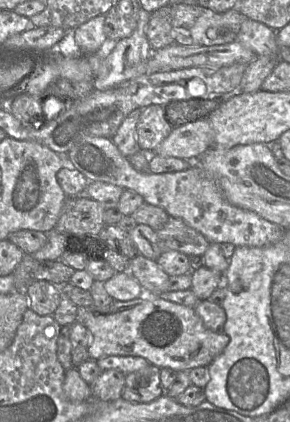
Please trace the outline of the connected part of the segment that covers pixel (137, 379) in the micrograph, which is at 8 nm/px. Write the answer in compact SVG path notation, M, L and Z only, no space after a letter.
M150 364L125 375L122 399L135 403L149 403L164 395L164 392L160 382L160 368Z

